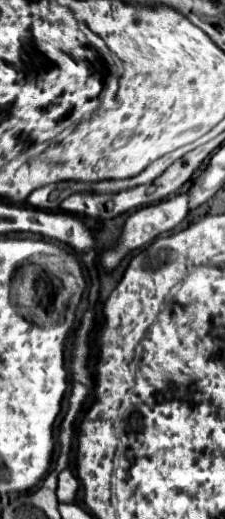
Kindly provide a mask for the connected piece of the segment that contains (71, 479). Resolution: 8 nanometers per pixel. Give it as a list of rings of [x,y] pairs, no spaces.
[[[65,469],[59,473],[59,487],[57,487],[57,497],[61,503],[75,503],[77,495],[79,495],[79,481],[75,479],[75,475]]]

